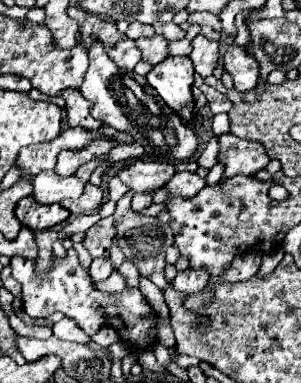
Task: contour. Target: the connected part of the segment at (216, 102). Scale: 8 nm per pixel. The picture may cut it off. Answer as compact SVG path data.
M195 74L195 82L193 82L193 84L207 96L207 102L209 102L209 108L211 108L213 114L221 114L221 112L229 112L229 110L231 110L233 104L231 104L221 92L217 92L217 90L211 88L211 86L207 86L201 76Z

